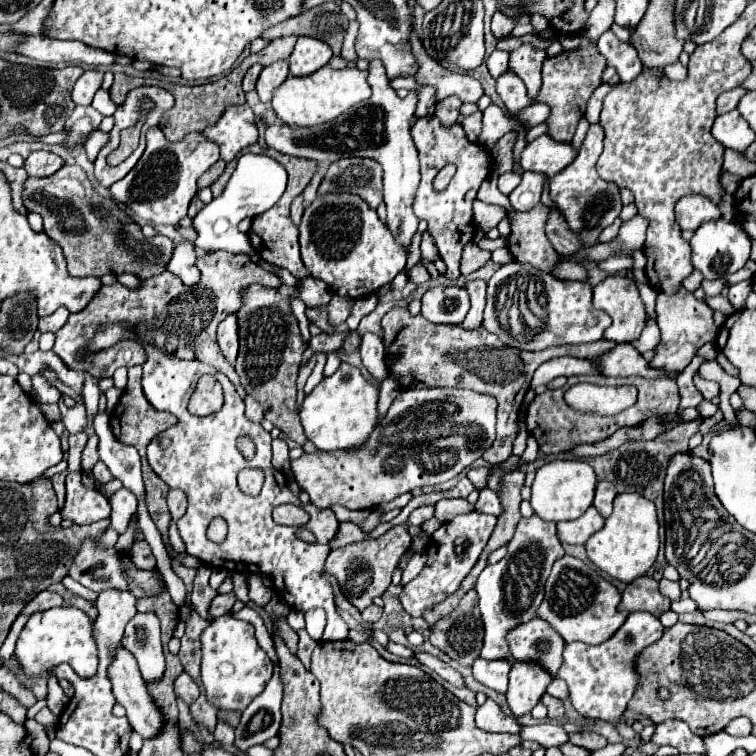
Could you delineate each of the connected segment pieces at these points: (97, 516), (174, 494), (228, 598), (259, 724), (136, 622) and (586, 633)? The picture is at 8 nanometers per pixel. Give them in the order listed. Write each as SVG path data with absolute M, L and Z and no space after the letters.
M69 473L65 505L59 509L59 513L63 519L73 521L75 525L89 525L107 519L111 515L111 505L99 491L85 489L81 485L81 473Z
M173 489L167 495L167 505L169 505L169 511L171 511L173 521L177 521L185 513L185 509L187 509L187 497L183 497L181 491L175 491Z
M229 593L229 595L217 595L211 601L211 605L209 605L209 615L213 619L215 617L221 617L221 615L225 615L233 607L233 603L235 603L235 595L233 593Z
M279 663L273 665L273 677L265 691L251 701L241 715L241 723L235 729L235 747L245 751L251 745L259 745L269 737L275 737L281 725L281 701L283 683L279 677Z
M137 613L125 627L121 643L135 655L145 681L155 681L165 671L165 657L155 613Z
M563 555L545 583L545 599L537 609L537 615L545 619L565 643L583 641L587 645L599 645L607 641L627 619L627 611L617 611L621 593L615 585L605 581L599 573L589 569L581 559Z

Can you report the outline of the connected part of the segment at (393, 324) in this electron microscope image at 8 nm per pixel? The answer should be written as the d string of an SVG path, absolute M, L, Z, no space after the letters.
M391 309L383 317L383 331L385 331L385 345L387 345L387 355L395 357L397 349L401 349L399 361L391 367L393 373L401 377L401 387L453 387L453 389L471 389L477 393L485 393L497 399L497 439L491 445L489 451L485 451L485 461L491 465L497 465L505 461L511 455L513 441L517 437L517 415L519 407L523 401L525 391L529 389L533 371L537 369L539 363L553 359L553 357L563 357L565 353L575 353L569 357L579 357L581 353L583 359L595 359L611 349L615 349L619 343L599 339L587 345L567 345L567 347L553 347L549 349L551 357L547 357L547 351L541 353L529 353L529 351L519 351L513 347L503 345L493 337L493 333L487 333L483 327L465 331L459 325L435 325L425 321L421 315L411 317L407 309Z

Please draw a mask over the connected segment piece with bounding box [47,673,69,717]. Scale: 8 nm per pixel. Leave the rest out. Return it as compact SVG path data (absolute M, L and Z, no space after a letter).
M49 673L49 695L47 695L47 707L59 717L59 715L63 713L67 701L69 701L69 699L65 697L65 693L63 693L63 689L59 687L57 679L53 677L53 673Z

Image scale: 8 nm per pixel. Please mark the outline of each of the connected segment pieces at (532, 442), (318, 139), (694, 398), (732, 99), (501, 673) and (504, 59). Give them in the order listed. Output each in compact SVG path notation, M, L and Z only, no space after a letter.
M529 437L529 441L527 441L527 449L525 449L525 453L521 455L521 461L529 463L529 461L535 461L537 457L539 457L539 443L537 443L535 437Z
M373 61L369 65L369 85L373 89L369 103L353 105L345 115L325 125L317 125L317 129L289 129L287 125L269 125L265 131L265 141L269 147L285 155L315 159L319 163L333 163L343 157L361 157L361 155L379 161L385 171L383 183L385 183L387 227L393 233L395 241L405 249L405 253L409 253L413 235L417 233L419 225L419 219L413 213L413 203L421 181L421 173L419 173L419 155L409 127L409 121L415 115L419 93L413 89L405 99L401 99L389 87L387 75L379 61Z
M695 356L691 363L676 379L680 395L680 405L678 410L689 407L696 408L697 405L704 400L702 394L697 390L693 383L693 375L704 361L705 359Z
M737 87L737 89L731 89L729 93L721 93L721 97L717 99L717 115L723 115L727 111L733 111L737 109L737 103L741 101L741 97L747 93L747 89L743 87Z
M477 657L473 663L473 677L487 685L489 689L495 689L499 693L507 691L507 675L509 675L511 663L507 659L497 659L497 661L485 661Z
M497 49L487 59L487 67L489 67L489 73L493 77L499 77L507 69L507 65L509 65L509 53L507 51L499 51Z

